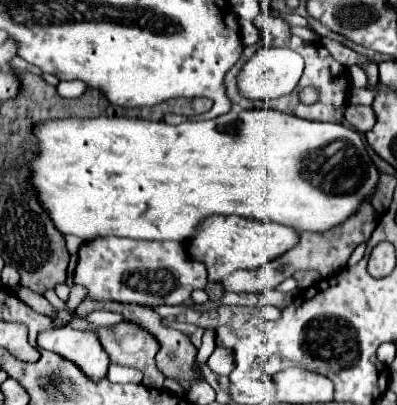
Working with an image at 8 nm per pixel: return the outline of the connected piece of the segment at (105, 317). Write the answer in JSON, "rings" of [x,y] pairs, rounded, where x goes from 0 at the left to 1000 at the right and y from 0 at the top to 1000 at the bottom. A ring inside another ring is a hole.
{"rings":[[[249,765],[224,775],[214,790],[234,798],[242,807],[280,807],[302,798],[310,790],[310,783],[297,773]]]}

